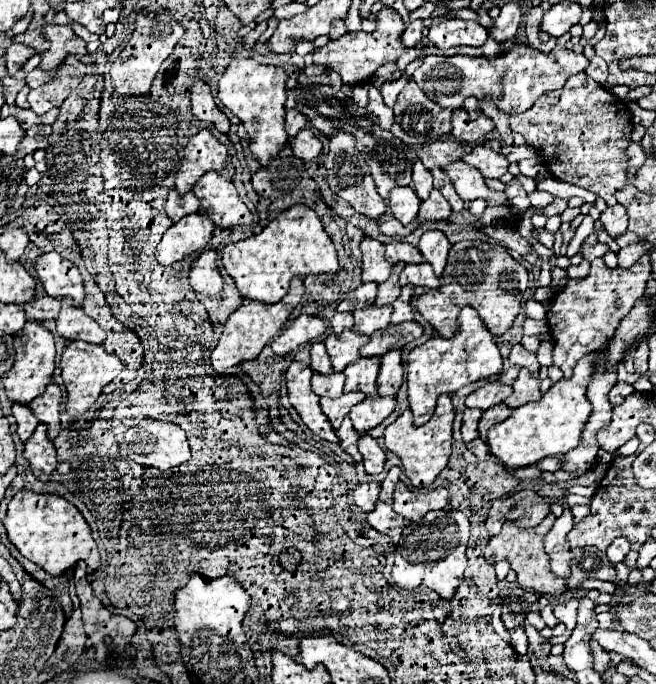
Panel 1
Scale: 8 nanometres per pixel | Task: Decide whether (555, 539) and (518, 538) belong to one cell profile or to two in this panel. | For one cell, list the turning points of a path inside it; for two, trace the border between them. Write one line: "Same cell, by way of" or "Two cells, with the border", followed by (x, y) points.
Two cells, with the border (557, 518), (552, 528), (545, 534), (544, 545), (553, 576), (559, 577), (566, 583)

